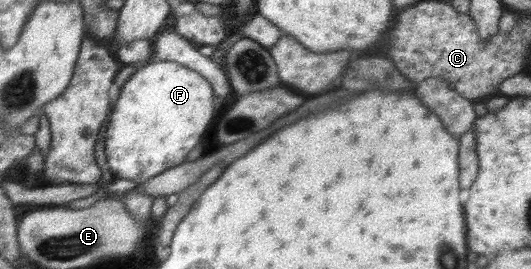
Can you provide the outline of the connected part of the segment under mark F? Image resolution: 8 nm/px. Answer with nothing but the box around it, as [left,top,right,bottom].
[105,61,214,184]

